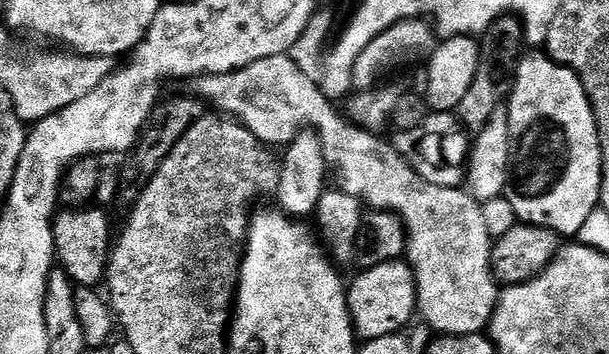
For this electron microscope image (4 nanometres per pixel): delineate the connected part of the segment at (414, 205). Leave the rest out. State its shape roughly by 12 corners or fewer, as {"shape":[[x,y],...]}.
{"shape":[[289,55],[190,92],[268,147],[316,131],[338,188],[403,222],[420,320],[480,334],[480,202],[348,121]]}

